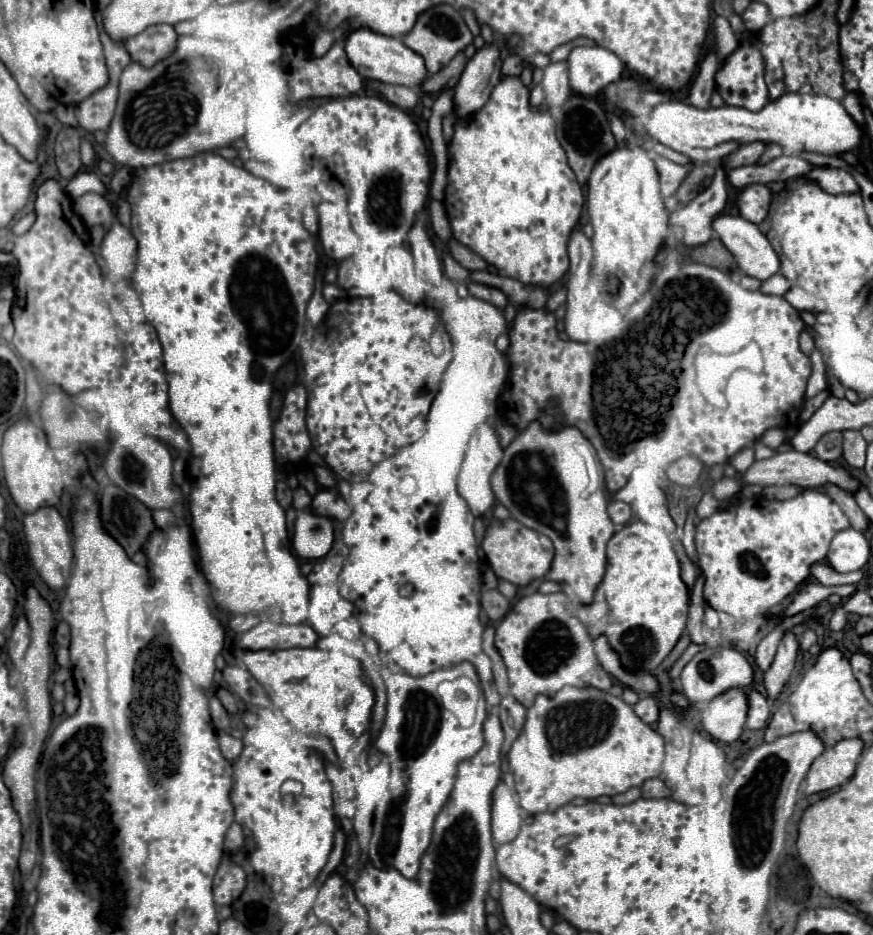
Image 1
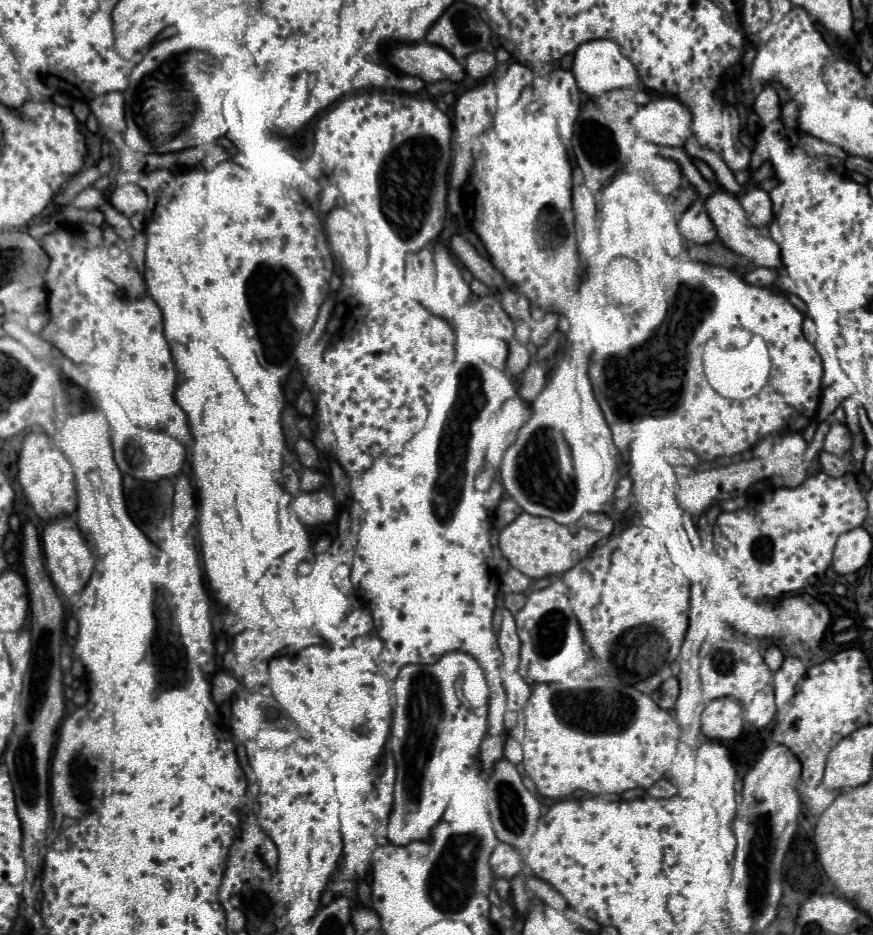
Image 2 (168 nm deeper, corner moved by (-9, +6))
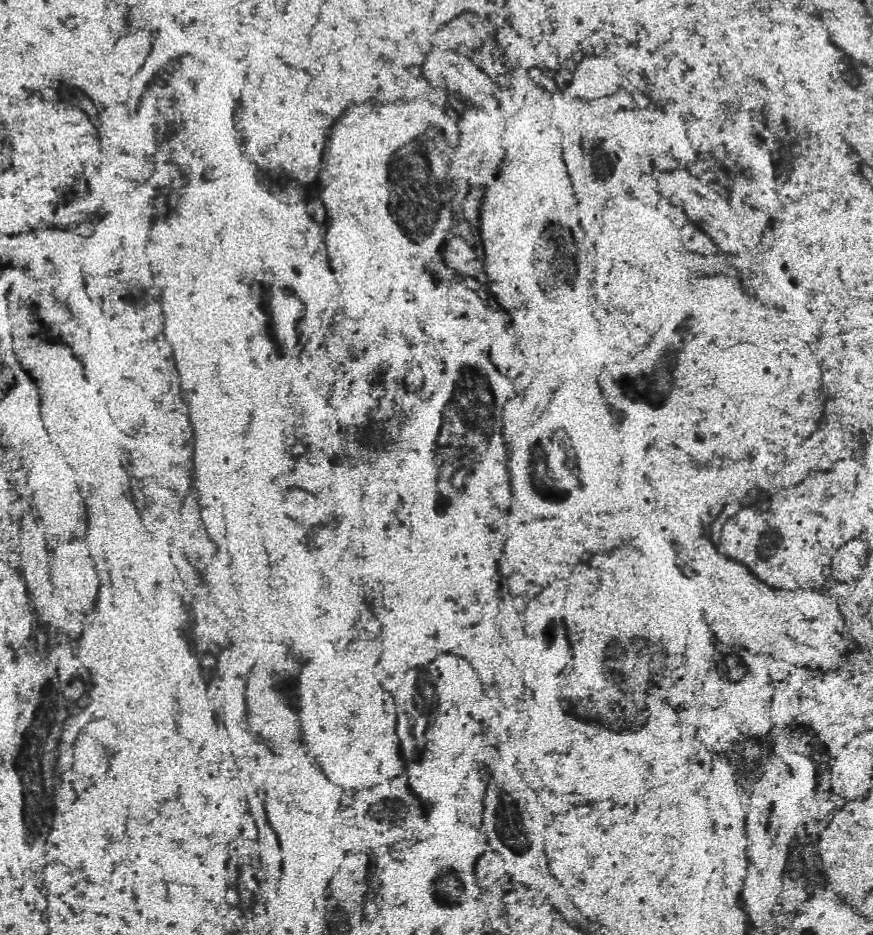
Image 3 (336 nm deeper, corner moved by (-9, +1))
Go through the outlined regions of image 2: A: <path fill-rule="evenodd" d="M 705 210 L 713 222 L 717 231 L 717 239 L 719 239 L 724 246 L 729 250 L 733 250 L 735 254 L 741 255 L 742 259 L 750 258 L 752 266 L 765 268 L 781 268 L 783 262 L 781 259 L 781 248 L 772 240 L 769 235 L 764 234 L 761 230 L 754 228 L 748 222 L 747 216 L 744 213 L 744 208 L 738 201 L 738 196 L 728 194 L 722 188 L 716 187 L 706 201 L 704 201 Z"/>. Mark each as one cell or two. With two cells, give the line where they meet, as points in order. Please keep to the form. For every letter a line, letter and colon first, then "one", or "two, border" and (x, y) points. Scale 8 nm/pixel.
A: one

